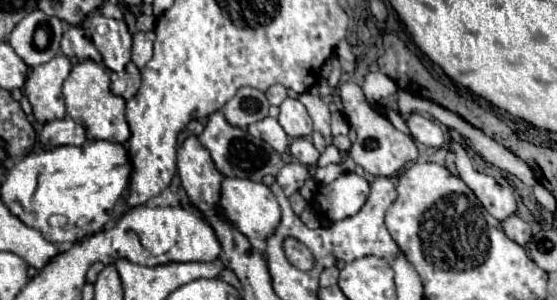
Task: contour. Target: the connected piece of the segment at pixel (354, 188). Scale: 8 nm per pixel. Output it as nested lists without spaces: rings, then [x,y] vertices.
[[[342,173],[330,185],[318,187],[314,201],[320,203],[320,211],[330,221],[340,221],[356,215],[366,203],[370,193],[370,183],[366,177],[356,173]]]

